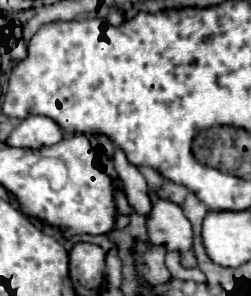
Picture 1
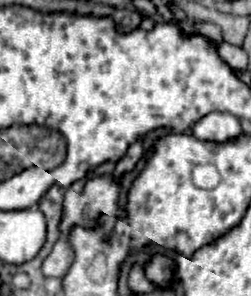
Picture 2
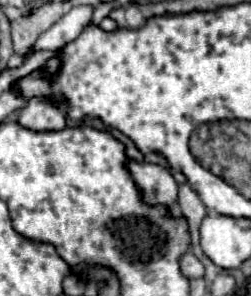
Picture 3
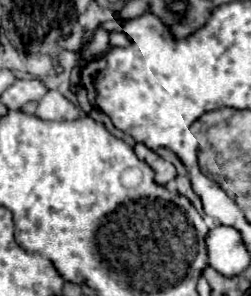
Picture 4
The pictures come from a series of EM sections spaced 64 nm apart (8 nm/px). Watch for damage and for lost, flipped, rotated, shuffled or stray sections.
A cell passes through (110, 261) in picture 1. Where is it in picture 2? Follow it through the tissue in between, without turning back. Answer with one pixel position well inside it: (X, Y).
(137, 284)

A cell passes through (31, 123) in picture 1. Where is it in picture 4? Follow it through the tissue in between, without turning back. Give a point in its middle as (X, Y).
(53, 106)

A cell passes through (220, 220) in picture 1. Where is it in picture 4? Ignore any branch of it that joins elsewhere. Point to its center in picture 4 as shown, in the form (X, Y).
(225, 251)

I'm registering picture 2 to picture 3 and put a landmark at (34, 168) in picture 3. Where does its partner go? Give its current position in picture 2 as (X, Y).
(222, 171)

